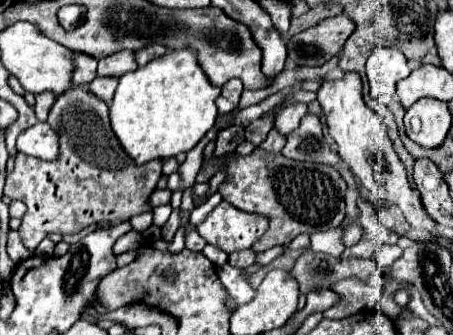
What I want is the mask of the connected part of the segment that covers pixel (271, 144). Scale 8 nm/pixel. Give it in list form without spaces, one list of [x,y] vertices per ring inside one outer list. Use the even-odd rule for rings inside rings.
[[[270,131],[268,139],[262,143],[262,147],[264,147],[266,151],[270,151],[270,153],[280,153],[282,147],[284,147],[284,143],[286,143],[286,141],[284,141],[276,131]]]

